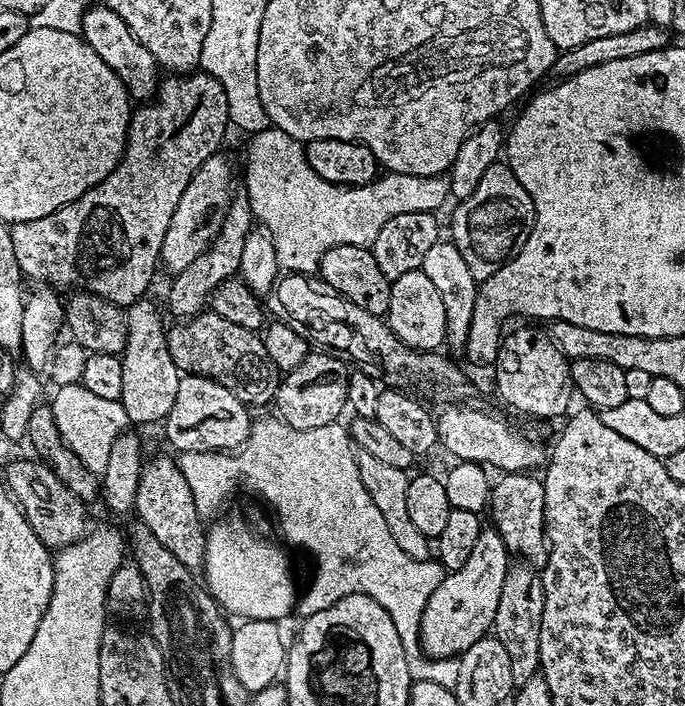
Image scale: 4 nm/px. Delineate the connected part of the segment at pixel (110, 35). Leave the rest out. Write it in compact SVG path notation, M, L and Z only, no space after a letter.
M103 6L88 8L82 18L79 35L83 36L90 50L102 58L102 62L106 62L106 66L118 74L122 86L133 101L147 102L155 97L156 90L160 87L162 69L156 63L154 54L150 54L150 50L146 50L146 46L142 46L134 34L130 34L130 26L126 26L126 22L122 22L114 10Z

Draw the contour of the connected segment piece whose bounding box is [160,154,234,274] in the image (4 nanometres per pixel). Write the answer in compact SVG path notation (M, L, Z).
M224 154L206 158L206 162L198 166L194 178L190 178L178 202L178 207L174 209L174 218L170 218L170 226L166 226L166 238L162 238L160 251L160 264L163 271L165 268L168 274L175 274L185 270L194 258L198 258L209 248L223 226L233 197L231 162L224 157Z

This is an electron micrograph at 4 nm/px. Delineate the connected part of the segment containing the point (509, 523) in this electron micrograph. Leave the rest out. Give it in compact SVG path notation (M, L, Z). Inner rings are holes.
M509 472L503 473L500 480L493 483L489 493L489 507L492 512L491 527L502 538L502 542L509 550L509 553L518 555L527 563L533 566L543 566L548 561L548 542L546 539L546 529L544 527L544 506L545 506L545 488L543 481L533 473Z

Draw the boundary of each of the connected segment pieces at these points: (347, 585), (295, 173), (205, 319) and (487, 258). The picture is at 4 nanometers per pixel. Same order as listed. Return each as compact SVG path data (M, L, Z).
M253 419L248 440L239 449L238 454L187 453L186 475L190 482L190 490L194 494L194 506L200 517L208 518L208 516L218 515L223 510L224 503L231 498L232 491L239 486L240 480L244 480L245 486L250 491L264 496L265 502L272 507L272 512L280 523L281 534L290 543L305 548L316 563L312 585L305 592L303 589L298 600L298 612L301 617L318 614L318 610L326 610L326 606L334 606L334 602L350 594L366 594L374 598L378 606L385 608L390 618L394 618L394 626L398 629L398 638L402 638L402 646L408 659L408 669L413 680L438 682L438 686L455 689L458 682L459 659L429 658L422 654L420 647L422 614L426 610L426 602L430 602L430 596L444 581L446 575L444 567L432 558L415 561L394 542L381 511L374 506L370 494L366 494L366 486L362 486L362 474L358 474L356 461L357 449L349 435L349 429L343 423L318 426L314 430L294 430L294 426L290 426L285 420L271 419Z
M270 126L261 132L251 133L249 140L252 141L248 144L248 161L244 164L244 187L242 188L247 195L249 206L252 208L253 217L258 218L259 223L261 220L265 224L261 225L266 229L268 235L271 236L274 242L274 254L278 256L280 267L285 273L315 273L320 267L322 256L334 246L342 246L343 244L349 244L350 246L370 246L374 242L374 238L378 238L378 230L382 230L382 226L386 226L386 222L390 222L390 218L394 218L398 214L410 214L411 212L430 212L436 214L439 213L439 208L447 200L450 200L448 177L444 174L438 176L411 176L410 174L402 174L401 172L388 172L373 180L371 184L341 186L326 182L318 174L314 174L314 170L304 154L305 145L301 141L294 139L290 134L286 134L286 130Z
M211 310L175 324L167 329L166 338L170 356L181 373L210 377L246 406L271 403L275 399L280 373L270 362L264 341L257 333L227 321Z
M504 162L490 166L490 170L486 170L482 176L482 182L474 188L474 194L455 206L456 217L452 220L450 240L458 246L462 259L477 282L489 280L519 252L536 221L534 202L530 194L526 194L526 186L518 182L516 175Z

